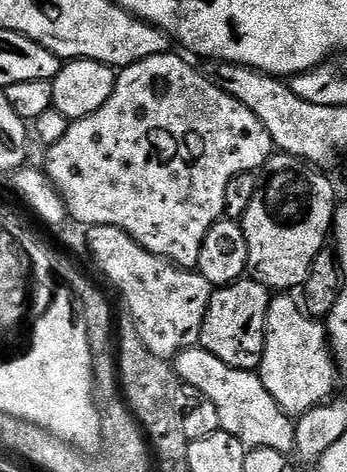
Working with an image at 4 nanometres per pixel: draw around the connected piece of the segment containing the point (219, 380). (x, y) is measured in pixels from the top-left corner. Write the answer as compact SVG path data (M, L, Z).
M195 347L185 349L173 358L172 368L183 385L204 391L220 415L221 432L240 439L250 449L272 447L272 451L289 454L294 449L294 421L268 395L261 376L249 369L233 369L228 363L220 363L216 355L207 349Z

